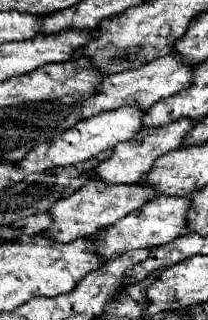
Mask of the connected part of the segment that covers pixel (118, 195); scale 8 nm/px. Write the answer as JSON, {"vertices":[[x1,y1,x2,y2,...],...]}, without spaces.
{"vertices":[[92,179,74,195,58,199,58,203,50,207,52,225,46,229,46,235,58,239,58,243,72,243,74,239,96,235,98,231,136,211,150,199,154,199,154,191,146,185,104,185]]}

